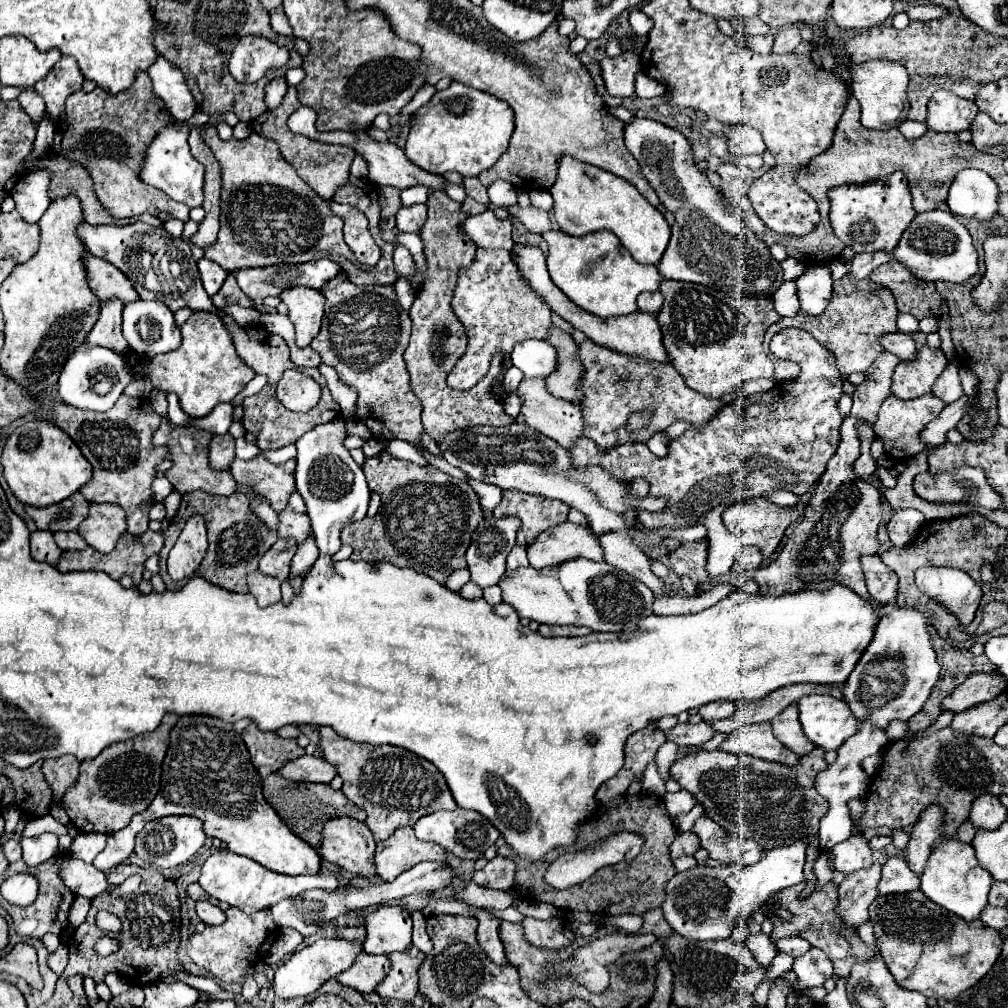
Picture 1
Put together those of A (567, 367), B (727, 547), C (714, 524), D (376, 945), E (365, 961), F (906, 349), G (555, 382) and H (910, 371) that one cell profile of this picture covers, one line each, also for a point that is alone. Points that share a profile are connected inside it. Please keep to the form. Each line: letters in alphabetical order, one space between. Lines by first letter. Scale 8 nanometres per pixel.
A G
B C
D
E
F
H

